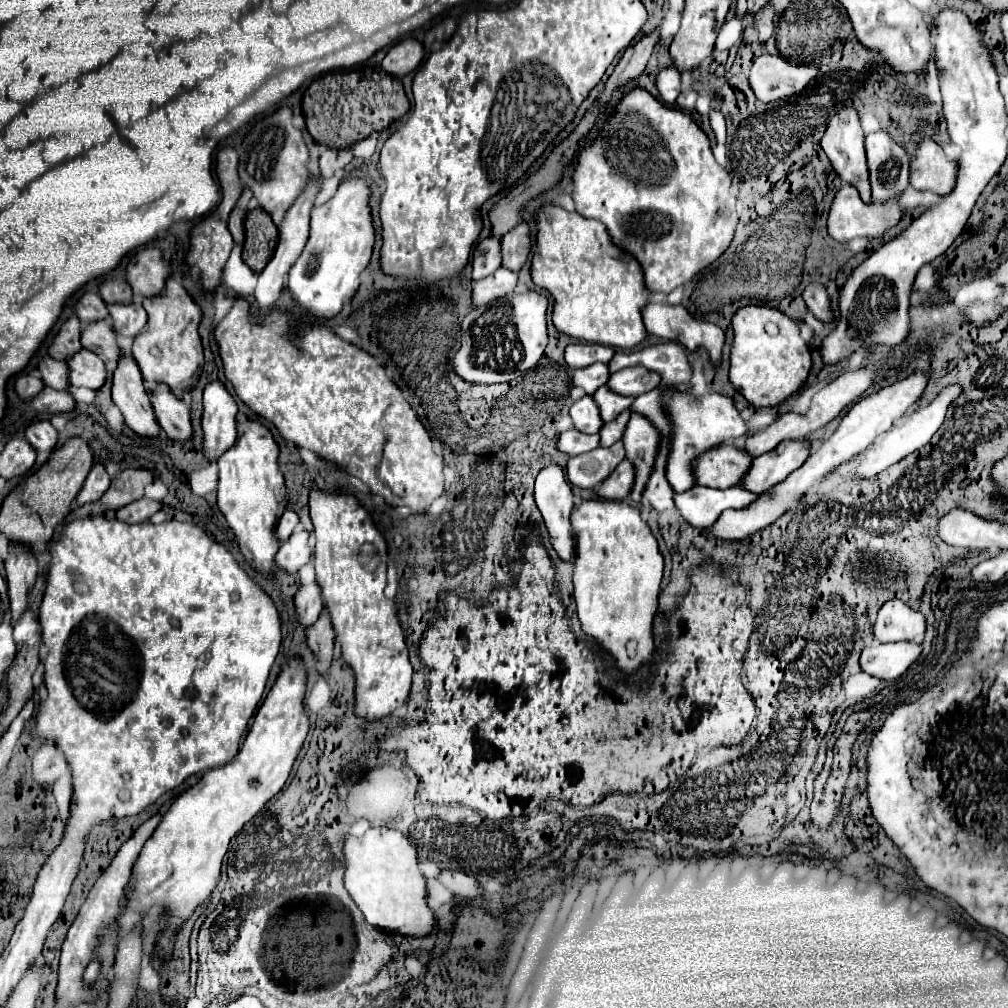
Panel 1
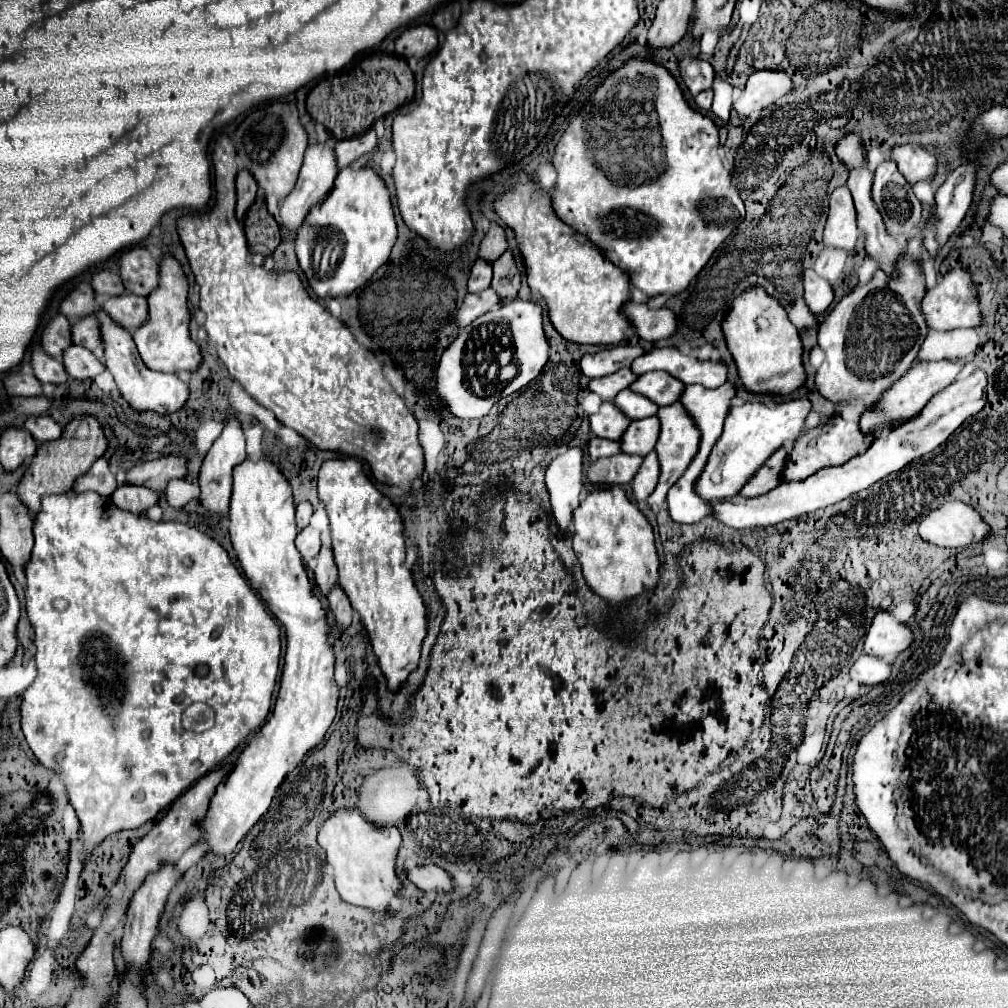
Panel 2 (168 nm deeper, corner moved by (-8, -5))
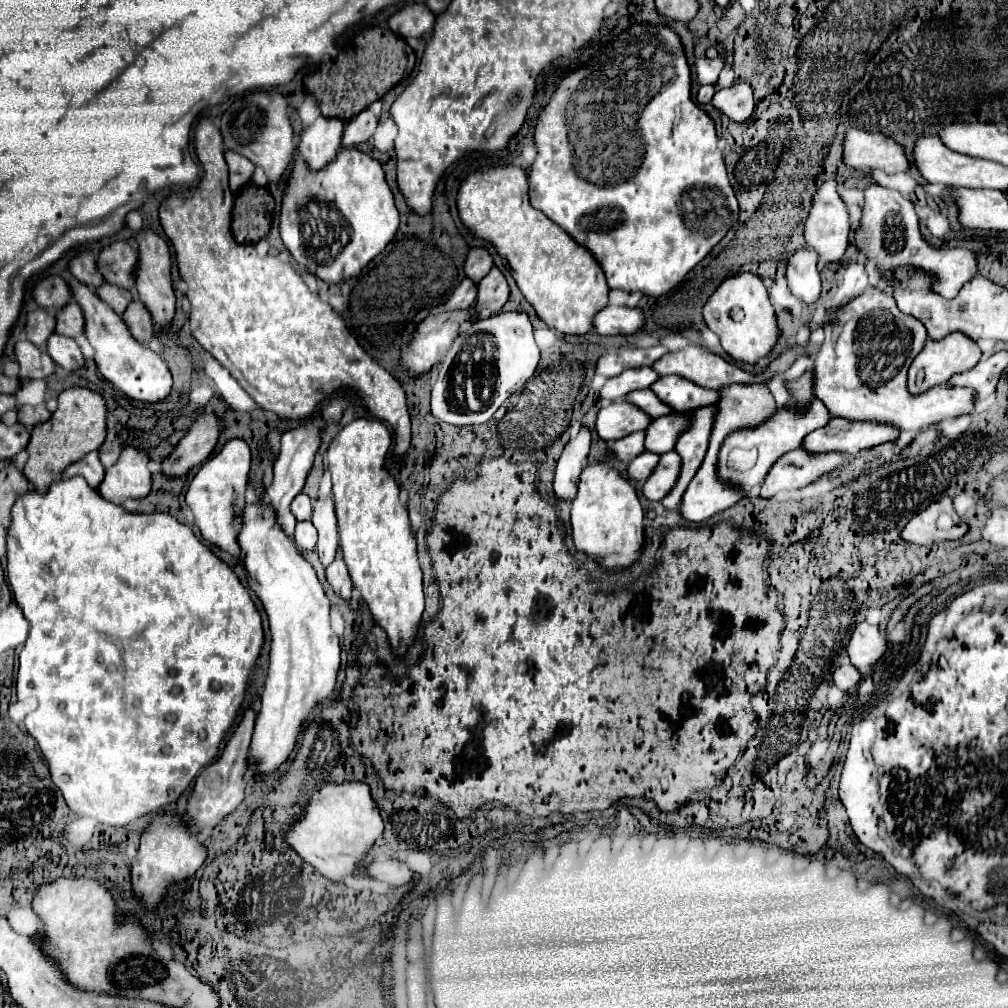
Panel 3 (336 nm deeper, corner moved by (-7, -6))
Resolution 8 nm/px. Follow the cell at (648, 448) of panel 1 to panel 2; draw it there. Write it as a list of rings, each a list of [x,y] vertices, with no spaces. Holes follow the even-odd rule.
[[[673,403],[669,407],[661,407],[657,417],[661,419],[661,435],[659,435],[655,451],[657,451],[659,459],[661,459],[661,477],[659,477],[659,483],[657,483],[655,491],[653,491],[653,495],[647,499],[649,505],[665,503],[669,487],[685,473],[689,463],[695,459],[695,455],[699,451],[699,439],[701,439],[701,433],[697,429],[693,417],[685,411],[685,407],[681,403]]]

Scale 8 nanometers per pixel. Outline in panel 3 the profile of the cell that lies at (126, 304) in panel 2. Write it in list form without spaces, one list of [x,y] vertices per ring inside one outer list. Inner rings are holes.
[[[102,284],[98,290],[96,290],[96,294],[118,314],[118,316],[122,316],[124,314],[124,310],[128,308],[128,304],[132,302],[132,294],[128,292],[128,290],[124,290],[124,288],[118,288],[118,286],[112,286],[112,284]]]

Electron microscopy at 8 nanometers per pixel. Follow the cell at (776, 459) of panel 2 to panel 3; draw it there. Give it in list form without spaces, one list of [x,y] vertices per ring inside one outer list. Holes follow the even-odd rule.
[[[802,448],[792,450],[780,456],[780,460],[776,460],[776,464],[770,468],[760,488],[760,498],[774,498],[778,494],[804,488],[810,482],[814,482],[818,476],[834,470],[844,462],[846,456],[838,452],[812,456]]]

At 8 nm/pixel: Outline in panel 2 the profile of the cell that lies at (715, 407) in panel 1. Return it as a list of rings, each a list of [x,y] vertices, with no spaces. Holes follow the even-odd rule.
[[[807,397],[791,399],[777,403],[775,407],[767,407],[761,401],[743,403],[731,407],[725,419],[725,431],[721,439],[715,443],[707,467],[697,479],[697,493],[707,501],[731,499],[737,497],[741,487],[759,471],[759,467],[785,443],[795,441],[805,429],[805,421],[811,413],[811,403]]]

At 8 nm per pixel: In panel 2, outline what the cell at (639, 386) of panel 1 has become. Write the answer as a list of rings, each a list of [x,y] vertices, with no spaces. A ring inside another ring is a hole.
[[[651,371],[651,373],[641,375],[637,379],[637,383],[633,383],[633,387],[629,387],[629,389],[631,391],[635,389],[639,395],[645,395],[659,407],[667,407],[681,399],[685,385],[665,371]]]

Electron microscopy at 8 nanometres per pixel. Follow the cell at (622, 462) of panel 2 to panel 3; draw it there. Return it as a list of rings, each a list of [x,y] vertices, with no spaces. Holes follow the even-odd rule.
[[[642,452],[640,456],[636,456],[636,460],[628,462],[628,478],[636,480],[636,482],[644,482],[656,468],[658,458],[660,456],[652,454],[652,452]]]

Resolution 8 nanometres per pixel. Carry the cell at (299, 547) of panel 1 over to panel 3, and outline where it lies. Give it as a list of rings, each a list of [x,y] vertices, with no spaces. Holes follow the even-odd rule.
[[[310,520],[298,522],[296,530],[294,530],[294,540],[296,540],[296,546],[300,550],[314,550],[316,548],[316,528],[314,528],[314,524]]]

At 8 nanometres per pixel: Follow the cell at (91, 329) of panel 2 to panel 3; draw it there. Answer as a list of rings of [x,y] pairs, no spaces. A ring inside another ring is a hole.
[[[74,300],[56,314],[56,334],[60,334],[60,336],[76,338],[76,336],[84,334],[84,324],[86,322],[84,322],[82,308]]]

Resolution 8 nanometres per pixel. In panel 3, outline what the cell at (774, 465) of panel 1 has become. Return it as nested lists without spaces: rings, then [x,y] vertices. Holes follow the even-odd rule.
[[[832,418],[824,428],[810,432],[802,448],[812,454],[842,452],[846,456],[856,456],[862,450],[890,442],[898,438],[894,426],[882,426],[874,422],[850,422],[844,418]]]

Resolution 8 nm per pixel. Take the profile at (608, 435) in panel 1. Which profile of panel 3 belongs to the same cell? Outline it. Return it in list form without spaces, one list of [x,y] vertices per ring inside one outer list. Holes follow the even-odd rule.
[[[668,414],[652,420],[646,428],[644,448],[656,454],[664,454],[674,448],[676,438],[686,428],[686,414]]]

